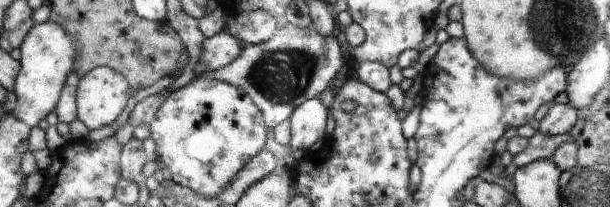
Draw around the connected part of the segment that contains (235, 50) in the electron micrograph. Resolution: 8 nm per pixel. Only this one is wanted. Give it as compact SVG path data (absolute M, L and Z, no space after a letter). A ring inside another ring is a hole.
M223 31L215 37L205 39L201 63L207 67L209 73L221 71L221 69L229 67L229 63L233 63L233 59L237 59L237 55L241 55L241 49L243 49L243 45L239 41L235 41L227 31Z

